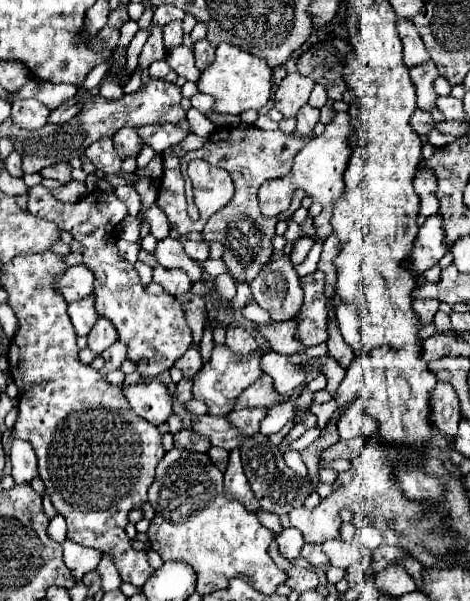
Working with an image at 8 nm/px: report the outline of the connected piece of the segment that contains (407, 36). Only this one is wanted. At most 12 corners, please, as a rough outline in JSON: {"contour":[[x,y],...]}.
{"contour":[[397,19],[405,67],[429,59],[419,31],[407,19]]}

